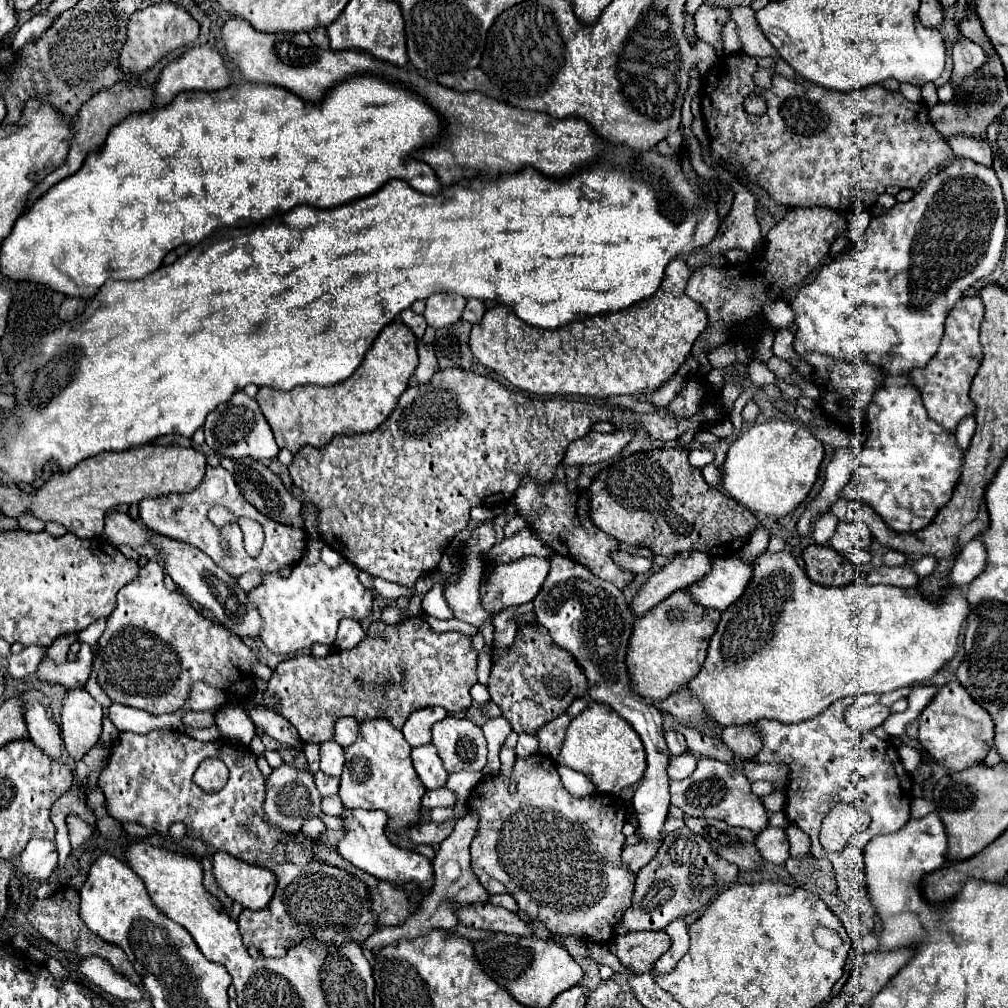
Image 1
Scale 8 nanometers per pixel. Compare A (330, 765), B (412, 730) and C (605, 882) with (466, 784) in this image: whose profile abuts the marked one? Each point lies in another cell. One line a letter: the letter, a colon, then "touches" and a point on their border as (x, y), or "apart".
A: apart
B: apart
C: touches (474, 786)

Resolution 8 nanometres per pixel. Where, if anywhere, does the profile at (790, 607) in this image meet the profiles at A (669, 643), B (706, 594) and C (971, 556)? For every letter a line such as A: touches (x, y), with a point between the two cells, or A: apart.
A: touches (706, 650)
B: touches (744, 590)
C: touches (958, 587)

